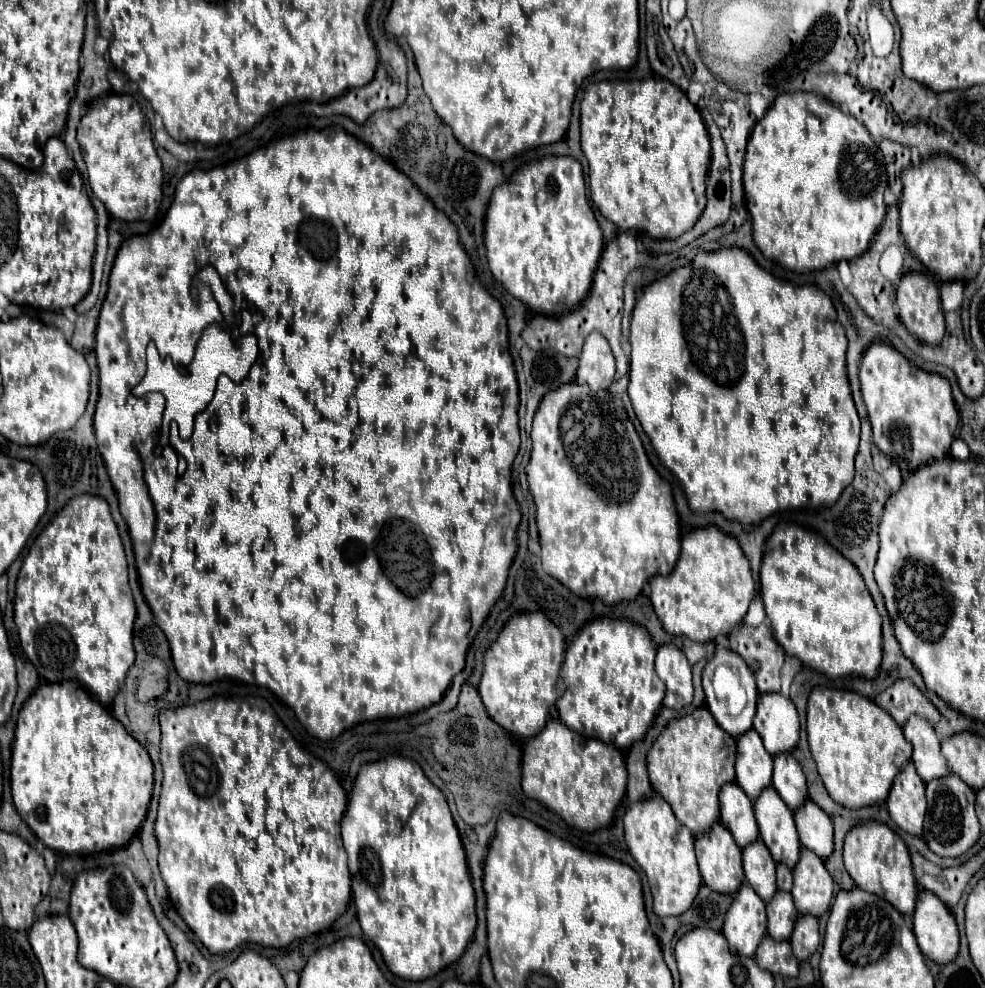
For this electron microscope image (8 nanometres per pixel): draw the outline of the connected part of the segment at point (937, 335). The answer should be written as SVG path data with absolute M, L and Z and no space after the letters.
M907 272L897 288L899 320L925 344L939 344L945 334L939 290L923 274Z

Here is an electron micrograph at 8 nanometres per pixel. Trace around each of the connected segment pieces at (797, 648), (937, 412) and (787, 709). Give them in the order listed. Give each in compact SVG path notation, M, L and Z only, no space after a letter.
M789 524L769 538L761 566L761 598L773 636L789 656L799 658L803 664L829 678L847 674L873 678L877 674L881 664L881 616L859 570L841 552L835 552L819 532Z
M875 340L863 354L859 382L873 426L873 440L877 448L901 470L913 472L919 466L949 454L959 416L947 378L913 366L889 342Z
M779 692L761 694L753 728L759 732L771 756L793 750L799 742L799 716L795 704Z

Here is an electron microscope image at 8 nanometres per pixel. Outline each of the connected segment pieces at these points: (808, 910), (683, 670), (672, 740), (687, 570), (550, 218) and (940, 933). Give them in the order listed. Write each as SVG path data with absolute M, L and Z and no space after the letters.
M801 848L799 864L793 868L791 896L799 914L821 916L831 906L833 878L825 870L823 860L807 848Z
M673 644L659 646L657 660L655 660L655 672L667 686L663 706L681 710L691 704L693 700L691 666L685 654L677 646Z
M701 706L683 718L671 720L647 754L651 786L673 808L677 820L693 834L719 820L719 788L735 780L735 738L723 732L711 712Z
M715 524L705 528L695 528L687 532L681 540L683 550L675 570L669 576L653 576L649 580L651 586L651 604L661 620L663 628L675 636L687 636L695 642L711 642L717 636L727 636L735 626L739 626L747 614L749 602L755 592L755 582L751 576L749 560L745 558L739 542L735 536L721 532Z
M543 156L513 172L511 178L495 188L491 196L483 238L489 270L511 296L525 302L531 310L549 316L573 310L587 296L603 250L603 234L587 202L581 164L569 156Z
M919 892L917 908L913 914L913 932L921 952L929 960L947 964L957 956L959 932L955 918L933 892Z

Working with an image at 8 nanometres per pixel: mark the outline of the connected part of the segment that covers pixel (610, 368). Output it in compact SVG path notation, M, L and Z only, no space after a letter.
M591 332L583 344L577 368L577 382L587 384L593 390L609 388L615 376L615 358L609 342L599 334Z

